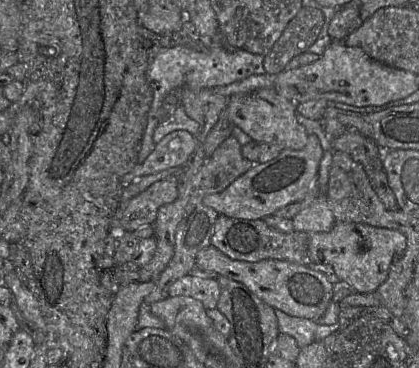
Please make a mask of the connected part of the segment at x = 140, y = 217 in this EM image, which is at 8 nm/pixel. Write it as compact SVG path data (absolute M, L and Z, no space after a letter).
M176 176L159 180L133 197L124 210L120 210L118 205L113 228L134 232L146 225L153 225L158 209L177 198L177 182Z

